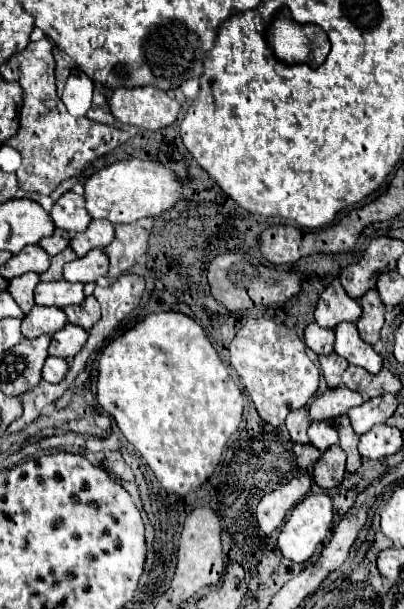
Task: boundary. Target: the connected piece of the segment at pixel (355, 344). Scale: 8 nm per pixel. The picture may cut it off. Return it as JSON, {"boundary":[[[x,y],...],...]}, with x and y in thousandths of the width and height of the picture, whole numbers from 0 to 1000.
{"boundary":[[[842,530],[832,540],[827,576],[851,586],[861,596],[901,603],[916,612],[936,612],[946,606],[946,586],[926,576],[921,567],[891,557],[876,530]]]}

